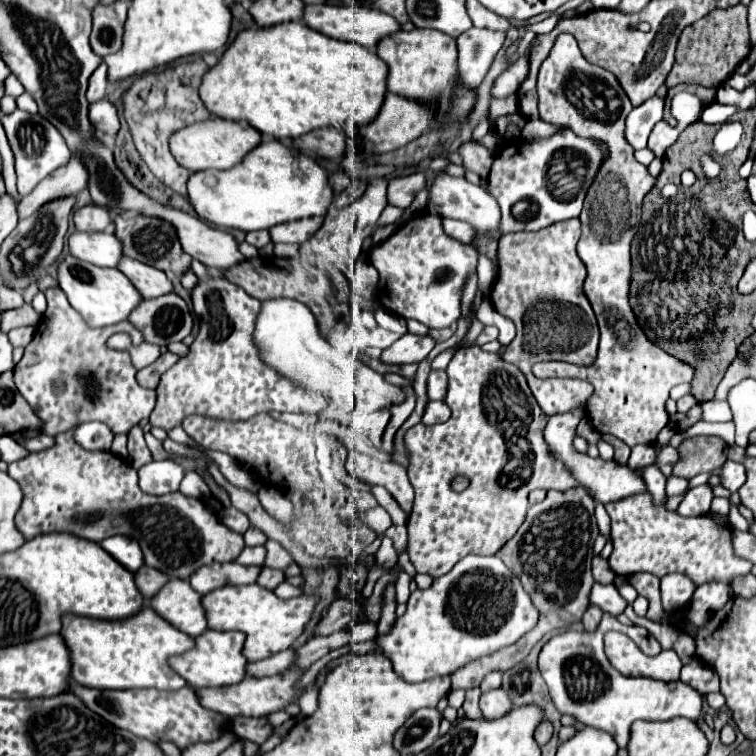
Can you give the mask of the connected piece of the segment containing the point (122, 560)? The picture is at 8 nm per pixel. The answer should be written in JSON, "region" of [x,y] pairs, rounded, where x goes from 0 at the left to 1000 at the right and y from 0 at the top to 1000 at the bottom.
{"region":[[[147,709],[134,717],[134,725],[139,725],[157,746],[163,746],[168,754],[179,757],[184,754],[189,743],[189,730],[179,714],[171,714],[168,709]]]}

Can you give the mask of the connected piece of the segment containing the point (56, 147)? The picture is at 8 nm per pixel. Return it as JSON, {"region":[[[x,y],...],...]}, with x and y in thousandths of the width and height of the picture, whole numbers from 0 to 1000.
{"region":[[[20,146],[15,151],[1,153],[4,169],[9,175],[15,198],[20,204],[20,228],[22,228],[22,251],[28,259],[36,259],[57,235],[62,235],[70,225],[89,217],[91,212],[91,196],[83,188],[83,180],[67,161],[62,161],[54,151],[36,151],[30,146]]]}

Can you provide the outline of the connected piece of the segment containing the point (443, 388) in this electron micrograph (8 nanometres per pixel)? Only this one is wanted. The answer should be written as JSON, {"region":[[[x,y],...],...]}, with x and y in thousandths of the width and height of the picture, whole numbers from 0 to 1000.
{"region":[[[574,489],[565,501],[565,524],[569,530],[586,529],[591,519],[591,495],[589,489]]]}

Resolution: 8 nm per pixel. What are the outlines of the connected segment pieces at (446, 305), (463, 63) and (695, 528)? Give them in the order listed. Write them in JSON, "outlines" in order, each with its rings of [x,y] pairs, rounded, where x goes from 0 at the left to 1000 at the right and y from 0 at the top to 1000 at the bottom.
{"outlines":[[[[575,280],[549,283],[541,291],[536,291],[520,312],[515,312],[509,320],[499,323],[491,331],[491,349],[501,360],[499,399],[533,421],[549,421],[560,426],[565,434],[591,434],[610,421],[612,378],[618,368],[631,357],[631,344],[634,344],[631,331],[589,310],[581,283]]],[[[623,37],[604,50],[607,66],[607,98],[610,108],[631,116],[649,90],[655,71],[668,53],[665,42],[649,42],[642,37]]],[[[843,653],[819,664],[800,667],[808,683],[811,730],[806,749],[813,759],[835,762],[840,757],[861,757],[872,765],[888,757],[901,757],[919,775],[930,770],[967,772],[975,762],[993,757],[993,743],[970,735],[967,701],[951,698],[940,685],[901,685],[896,677],[882,677],[880,669],[866,669],[861,653]]]]}

